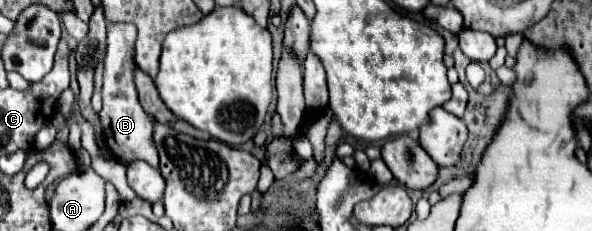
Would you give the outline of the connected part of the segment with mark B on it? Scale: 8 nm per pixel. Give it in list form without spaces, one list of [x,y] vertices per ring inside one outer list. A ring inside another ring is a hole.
[[[118,22],[108,24],[108,50],[104,58],[104,74],[102,74],[102,110],[100,122],[104,130],[104,140],[114,154],[114,158],[122,164],[130,164],[134,160],[144,160],[150,166],[158,168],[158,150],[152,140],[154,118],[144,114],[138,94],[134,88],[134,42],[136,42],[136,26]]]

